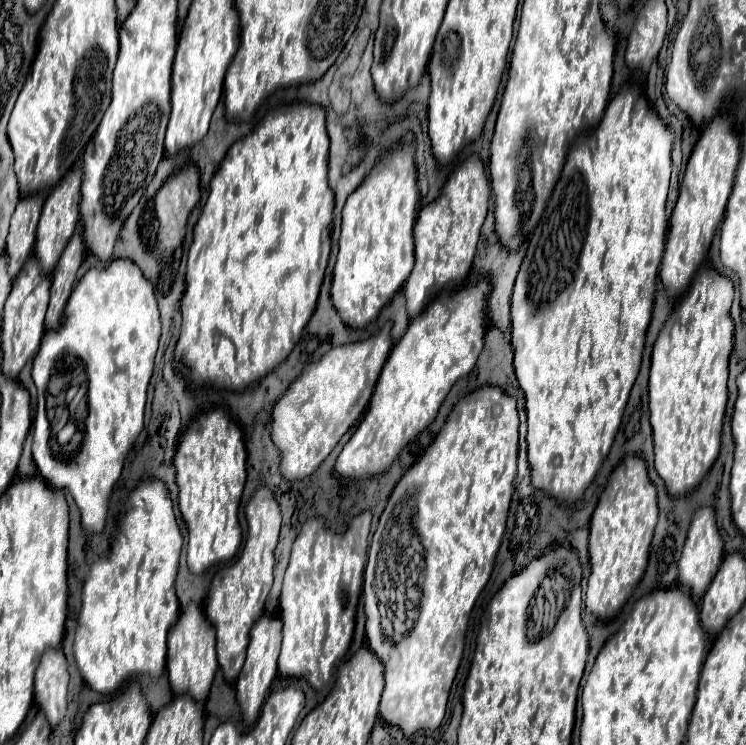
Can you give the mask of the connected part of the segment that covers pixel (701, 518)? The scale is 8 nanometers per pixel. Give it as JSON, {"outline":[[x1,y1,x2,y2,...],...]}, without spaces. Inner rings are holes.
{"outline":[[701,507,693,515,693,521,691,521,691,527,687,533,687,541,685,541,681,559,679,559,679,583,693,591,691,597,695,601,699,601,705,595,709,583,713,581,713,577,721,565,721,559,723,559,723,541,721,541,717,523,715,523,715,511,711,507]]}

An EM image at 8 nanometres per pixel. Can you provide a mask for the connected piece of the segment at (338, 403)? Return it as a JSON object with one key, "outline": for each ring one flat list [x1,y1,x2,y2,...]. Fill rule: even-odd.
{"outline":[[387,323,377,337,363,341,363,343,347,343,347,345,337,345,329,349,319,361,313,361,305,365,301,375,289,385,289,389,277,399,273,407,273,423,271,423,271,439,275,447,281,453,281,475,285,479,305,479,309,477,323,461,325,457,333,451,333,447,339,443,339,439,347,433,347,429,363,415,371,393,375,389,377,377,383,369,383,363,389,357,389,351,393,347,391,343,391,325]]}

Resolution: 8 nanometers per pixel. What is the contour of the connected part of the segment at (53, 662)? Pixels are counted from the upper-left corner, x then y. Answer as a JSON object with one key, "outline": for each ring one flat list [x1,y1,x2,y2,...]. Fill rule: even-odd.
{"outline":[[63,649,45,651,35,673,35,703,47,715,51,727,57,727,67,713,69,671]]}

